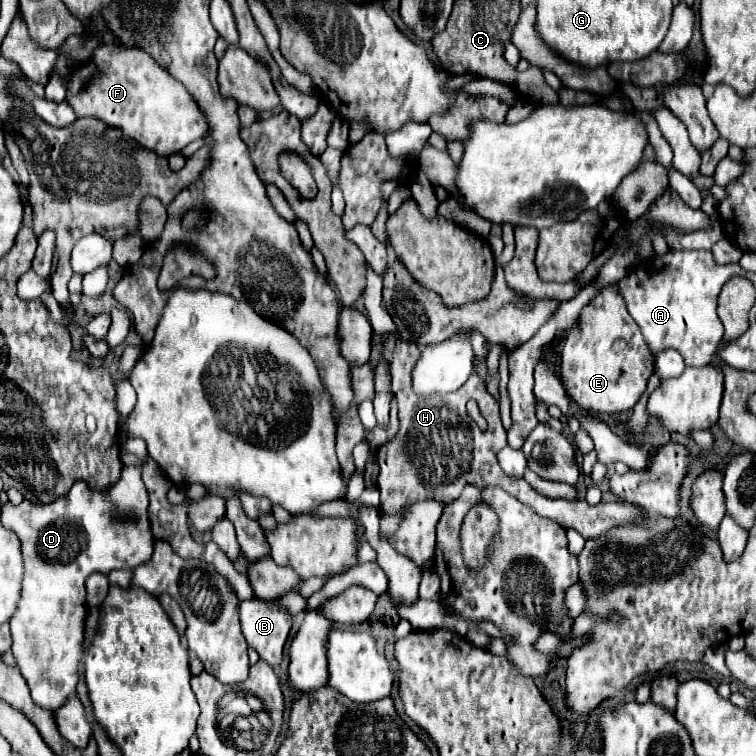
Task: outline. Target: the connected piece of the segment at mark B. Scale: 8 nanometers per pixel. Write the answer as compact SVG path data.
M278 598L274 600L244 600L240 604L240 622L242 632L258 656L266 660L272 668L280 666L284 644L292 626L290 614L276 608Z

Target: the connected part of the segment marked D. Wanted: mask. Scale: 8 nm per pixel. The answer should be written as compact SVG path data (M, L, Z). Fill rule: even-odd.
M126 466L122 468L120 480L114 488L104 492L92 492L82 480L72 490L52 504L22 500L18 506L6 502L2 506L2 524L12 530L20 540L20 552L24 558L24 576L18 608L10 618L12 630L12 654L16 664L32 690L32 700L46 710L58 710L64 706L70 694L76 692L78 662L82 656L82 634L86 618L86 588L84 582L92 572L108 574L120 568L136 568L150 560L154 552L154 536L148 520L148 492L142 482L140 470ZM120 514L138 514L138 520L122 520Z

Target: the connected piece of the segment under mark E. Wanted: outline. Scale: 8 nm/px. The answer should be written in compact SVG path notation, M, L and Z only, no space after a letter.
M616 284L604 286L580 312L578 324L566 334L564 348L560 352L560 376L565 383L565 388L577 403L586 411L595 414L622 414L636 406L640 396L646 390L648 378L654 374L654 354L650 352L640 326L634 322L634 318L628 314L628 308L624 304L624 298L618 292Z

